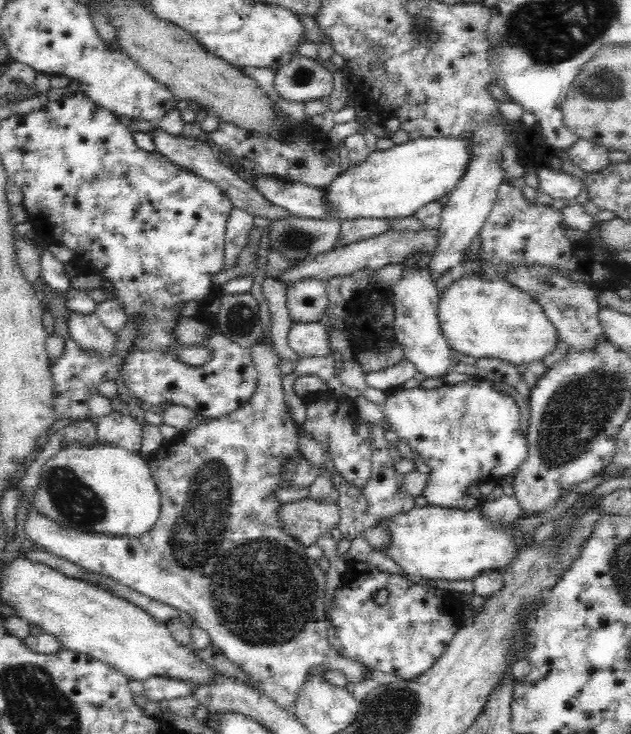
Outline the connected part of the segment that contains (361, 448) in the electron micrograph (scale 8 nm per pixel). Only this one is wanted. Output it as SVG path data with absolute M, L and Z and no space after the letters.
M329 389L322 394L309 394L308 397L310 403L318 406L316 410L318 416L314 422L303 423L303 433L306 433L310 439L317 440L324 451L330 452L334 465L336 465L336 471L344 480L361 489L371 476L372 454L368 441L361 438L356 432L359 419L353 402L354 398L341 397Z

